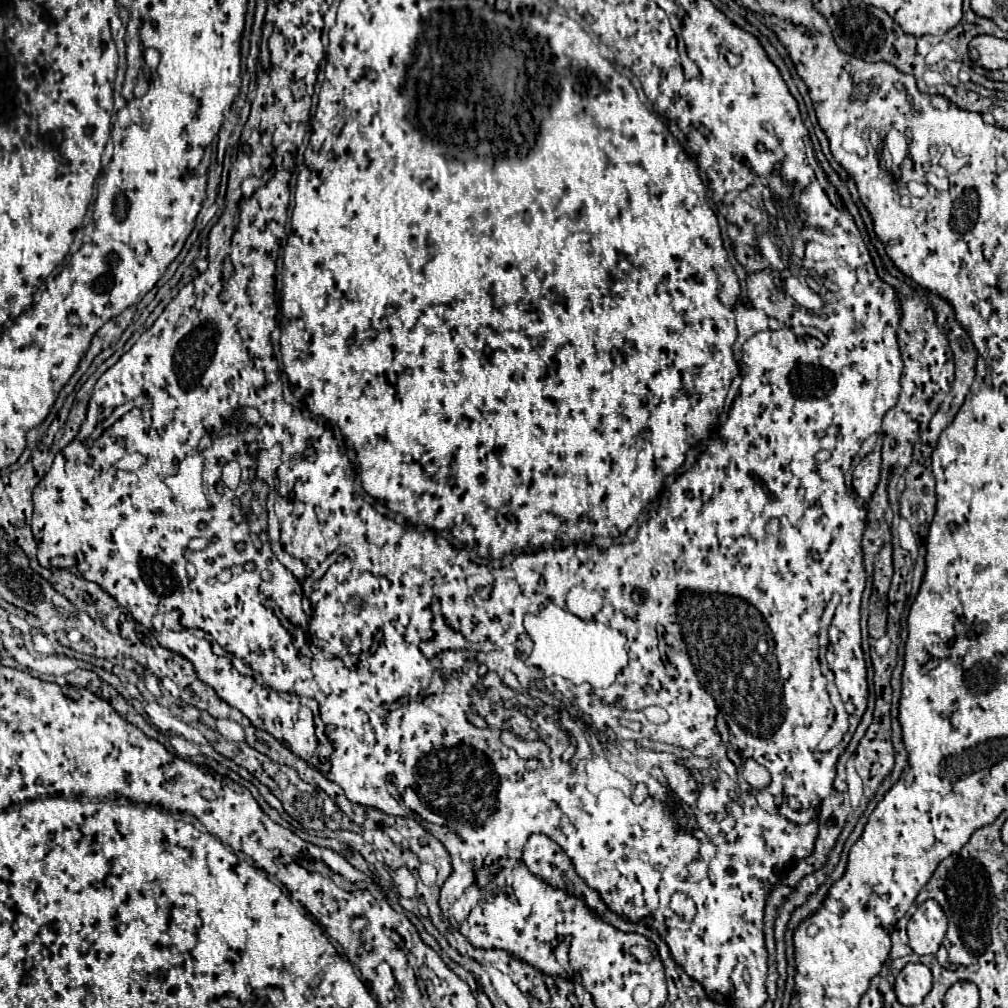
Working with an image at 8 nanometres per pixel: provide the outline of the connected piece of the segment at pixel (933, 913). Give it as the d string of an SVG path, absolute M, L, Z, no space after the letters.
M933 899L917 907L913 917L907 923L909 947L917 955L931 955L939 949L947 931L947 917L939 903Z

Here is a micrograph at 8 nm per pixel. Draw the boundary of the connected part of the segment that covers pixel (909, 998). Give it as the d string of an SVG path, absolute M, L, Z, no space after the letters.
M909 963L895 979L895 995L903 1005L919 1005L933 987L931 969L923 963Z

